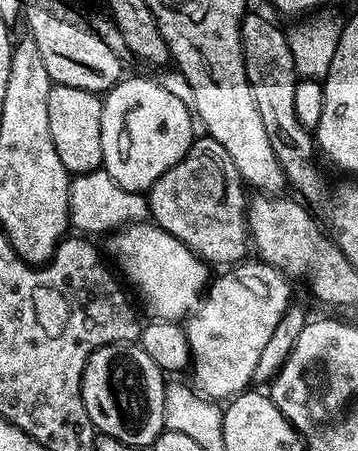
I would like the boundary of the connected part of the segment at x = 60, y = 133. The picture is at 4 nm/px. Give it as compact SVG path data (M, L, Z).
M53 85L48 101L50 116L50 140L54 140L54 152L67 168L69 175L85 174L101 169L102 156L102 108L101 95L91 94L82 88Z

